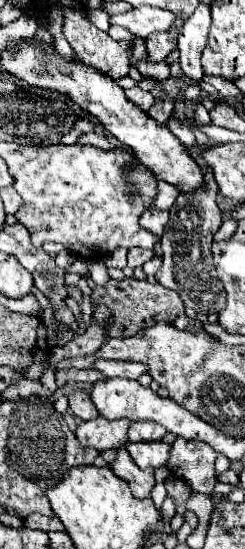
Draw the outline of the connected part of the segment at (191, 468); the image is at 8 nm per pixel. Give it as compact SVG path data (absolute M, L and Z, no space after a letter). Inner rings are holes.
M176 438L166 468L184 478L194 492L212 494L216 484L214 478L216 452L206 446L206 442L186 442L186 438Z

